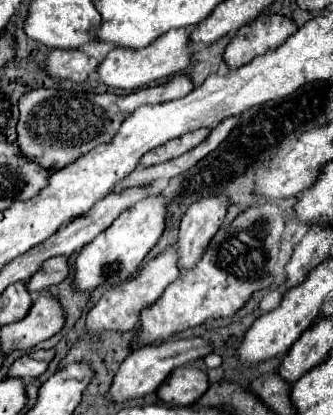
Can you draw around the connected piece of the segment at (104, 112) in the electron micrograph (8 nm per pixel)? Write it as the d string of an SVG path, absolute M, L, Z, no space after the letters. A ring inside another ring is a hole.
M184 75L174 77L164 87L148 87L128 95L114 93L84 93L84 91L66 91L66 89L32 89L24 93L18 101L20 117L16 125L16 145L20 155L42 165L48 171L58 171L70 161L90 153L96 145L110 141L120 129L122 121L134 113L134 109L150 103L166 103L188 95L194 89L192 81Z

